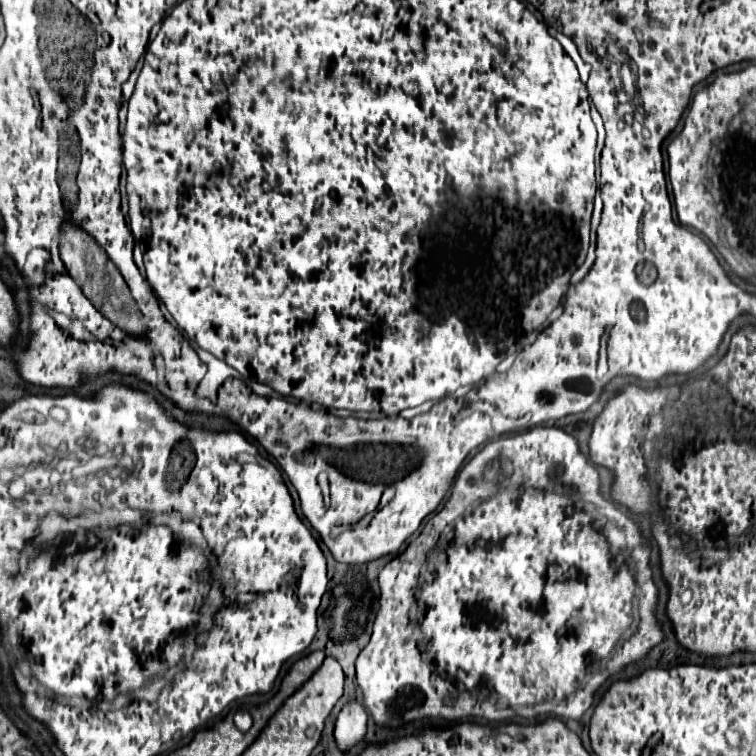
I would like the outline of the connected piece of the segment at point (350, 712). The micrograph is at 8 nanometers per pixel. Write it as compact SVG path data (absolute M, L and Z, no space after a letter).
M351 700L347 702L335 722L335 738L341 750L351 748L355 742L359 742L365 736L367 730L367 712L365 708L357 702Z

